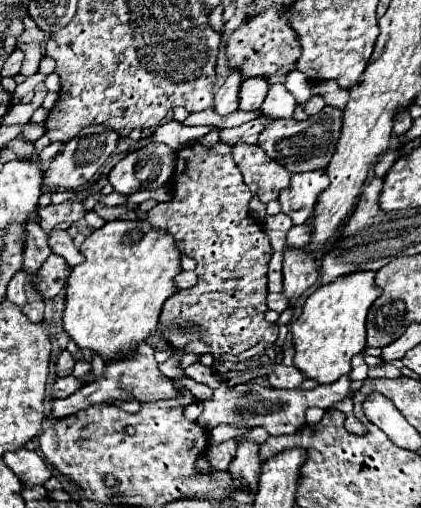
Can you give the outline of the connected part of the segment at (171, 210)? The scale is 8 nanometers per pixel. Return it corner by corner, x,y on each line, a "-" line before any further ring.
199,142
185,146
177,154
175,166
175,190
171,202
159,202
147,212
147,222
157,228
173,234
177,248
197,262
197,286
189,290
177,290
159,316
161,338
177,352
187,354
211,354
215,358
223,354
241,354
243,350
255,346
257,342
275,342
277,324
265,320
267,308
267,264
273,256
269,236
265,234
261,222
249,214
249,200
253,198
251,190
245,186
241,172
237,170
231,148
227,144
215,144
213,148
203,148

